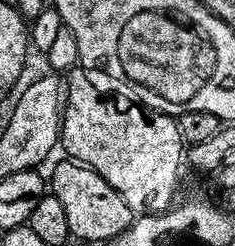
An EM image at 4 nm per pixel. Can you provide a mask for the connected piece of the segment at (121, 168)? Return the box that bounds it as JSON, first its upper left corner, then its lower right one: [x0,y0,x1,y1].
[60,69,184,213]

